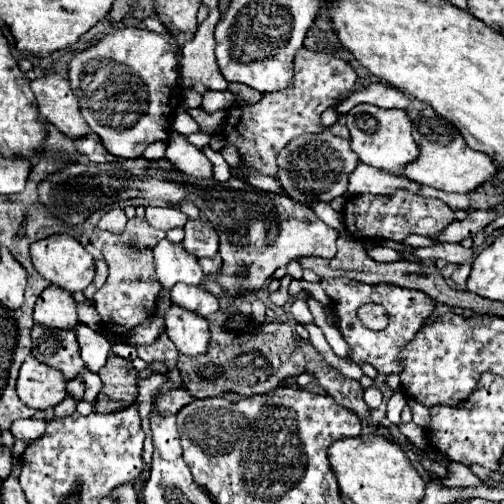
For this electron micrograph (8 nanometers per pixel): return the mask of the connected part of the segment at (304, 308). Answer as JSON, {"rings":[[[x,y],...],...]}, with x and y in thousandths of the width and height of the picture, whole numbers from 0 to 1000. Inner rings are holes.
{"rings":[[[583,595],[583,603],[579,603],[579,623],[583,623],[583,631],[591,635],[591,639],[619,639],[619,623],[615,623],[615,615],[611,615],[611,599],[607,595]]]}

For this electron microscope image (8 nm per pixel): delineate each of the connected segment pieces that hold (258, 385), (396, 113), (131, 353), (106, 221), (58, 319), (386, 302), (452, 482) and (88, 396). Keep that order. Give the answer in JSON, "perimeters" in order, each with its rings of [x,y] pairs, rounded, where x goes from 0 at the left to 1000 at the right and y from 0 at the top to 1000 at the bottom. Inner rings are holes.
{"perimeters":[[[[532,639],[524,647],[504,647],[496,655],[456,655],[448,647],[417,643],[417,687],[413,698],[389,710],[357,702],[349,726],[373,762],[373,778],[385,790],[425,790],[444,786],[448,778],[468,778],[484,790],[540,778],[571,746],[595,746],[599,738],[619,738],[627,762],[647,774],[675,806],[706,817],[706,825],[726,829],[730,806],[718,794],[722,770],[714,758],[679,746],[659,730],[643,706],[615,683],[615,675],[583,675],[583,659],[567,639]]],[[[710,206],[706,214],[698,214],[698,222],[690,222],[690,230],[683,230],[679,242],[694,258],[698,302],[710,306],[714,321],[738,333],[750,333],[774,345],[798,345],[802,333],[813,321],[821,321],[833,306],[833,294],[813,266],[817,242],[806,218],[762,218],[762,214],[746,214],[734,206]]],[[[222,683],[222,698],[230,706],[238,706],[238,710],[250,710],[250,714],[266,714],[274,706],[270,694],[262,687],[254,687],[254,683]]],[[[222,413],[218,421],[210,421],[198,440],[194,440],[194,452],[202,456],[218,456],[218,460],[242,460],[242,452],[250,448],[254,433],[246,425],[242,413]]],[[[99,563],[75,591],[67,611],[67,639],[103,651],[151,651],[151,595],[127,571]]],[[[683,548],[679,552],[643,552],[635,563],[643,567],[643,579],[655,591],[655,607],[659,607],[663,627],[667,627],[667,647],[679,659],[679,667],[683,667],[690,690],[694,690],[687,710],[698,714],[710,726],[738,722],[762,746],[790,742],[794,730],[798,730],[794,694],[813,675],[821,675],[821,667],[833,659],[833,651],[841,647],[841,639],[857,623],[865,599],[835,575],[778,563],[722,563],[722,560],[683,552]],[[730,599],[746,599],[746,603],[766,611],[766,623],[770,623],[774,639],[770,639],[770,651],[762,651],[758,659],[742,659],[742,655],[726,651],[714,639],[714,631],[706,627],[710,611],[730,603]]],[[[893,917],[885,925],[889,940],[881,948],[869,948],[877,964],[885,968],[901,968],[901,964],[952,964],[960,962],[954,952],[944,948],[944,942],[937,940],[937,933],[921,921],[905,921],[905,917]]],[[[167,734],[163,750],[167,750],[167,762],[171,762],[167,794],[187,798],[187,794],[190,794],[190,786],[194,786],[194,778],[198,778],[198,770],[202,770],[202,758],[198,758],[198,750],[194,750],[190,742],[183,742],[183,738],[175,738],[175,734]]]]}

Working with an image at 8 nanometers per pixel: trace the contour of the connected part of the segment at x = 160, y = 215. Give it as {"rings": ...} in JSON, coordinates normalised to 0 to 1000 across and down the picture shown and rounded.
{"rings":[[[290,413],[290,437],[298,448],[317,456],[341,456],[341,452],[365,452],[373,429],[357,413]]]}

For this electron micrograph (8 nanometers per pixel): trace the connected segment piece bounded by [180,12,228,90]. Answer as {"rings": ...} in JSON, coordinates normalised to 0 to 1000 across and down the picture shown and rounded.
{"rings":[[[437,24],[417,28],[389,60],[385,75],[361,95],[361,175],[377,179],[389,163],[405,163],[409,175],[421,179],[452,179],[452,163],[429,139],[425,115],[425,56],[433,48]]]}

